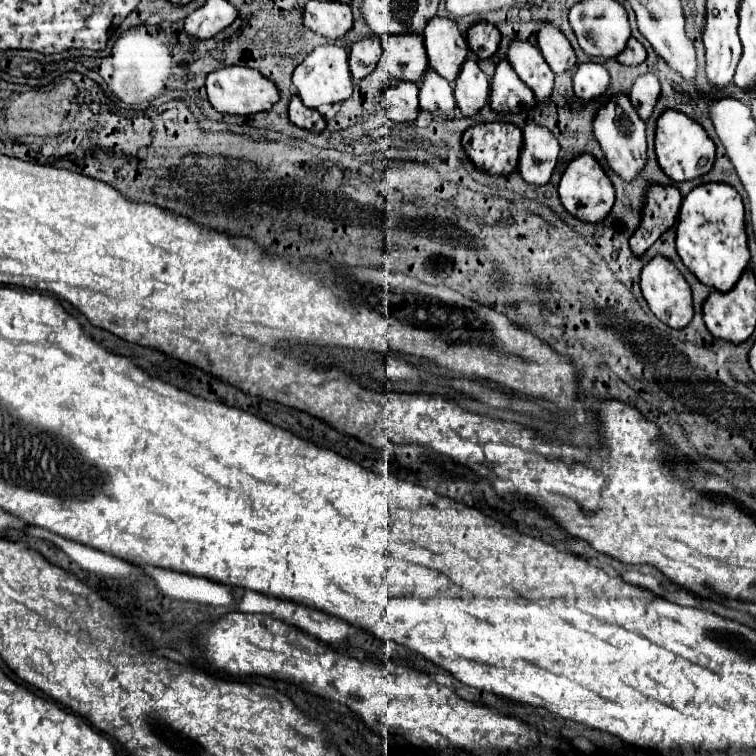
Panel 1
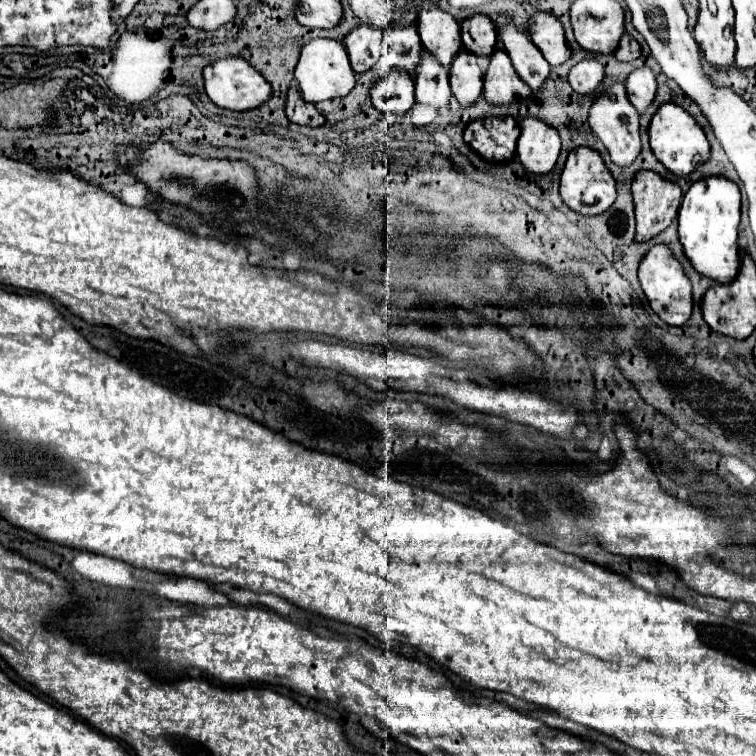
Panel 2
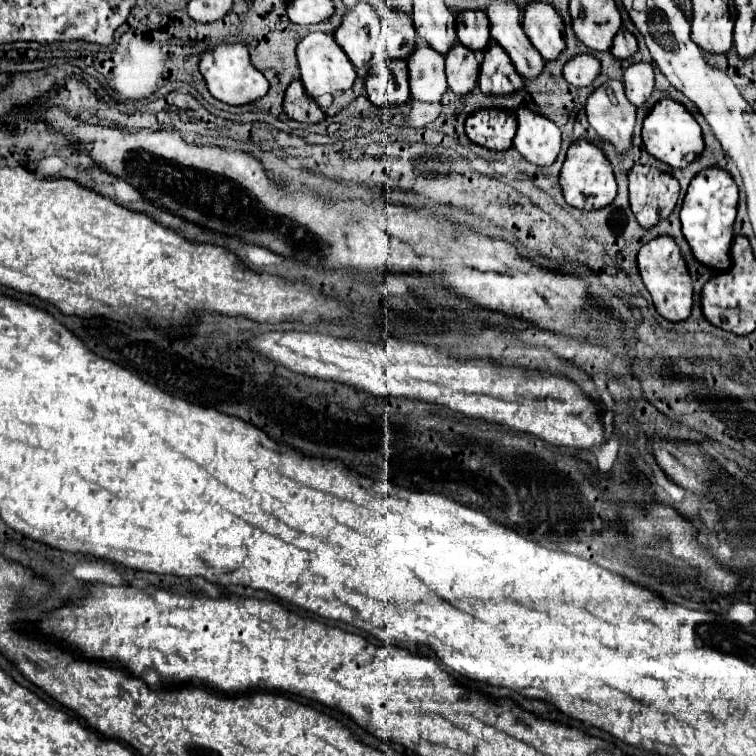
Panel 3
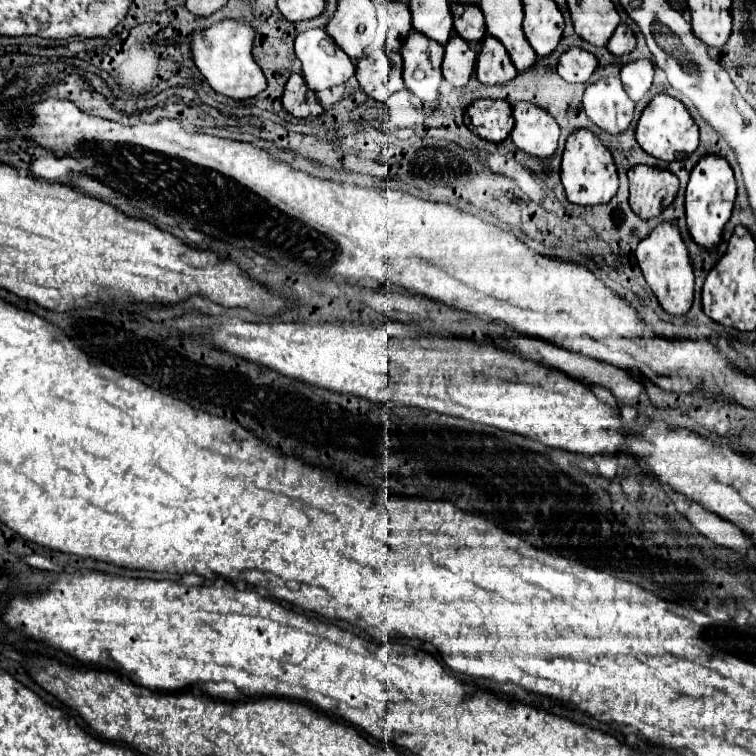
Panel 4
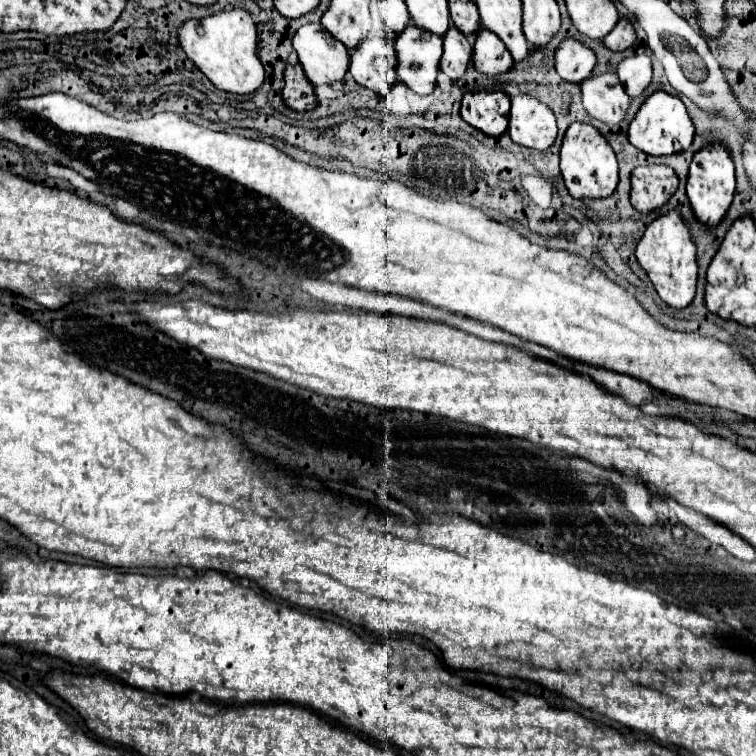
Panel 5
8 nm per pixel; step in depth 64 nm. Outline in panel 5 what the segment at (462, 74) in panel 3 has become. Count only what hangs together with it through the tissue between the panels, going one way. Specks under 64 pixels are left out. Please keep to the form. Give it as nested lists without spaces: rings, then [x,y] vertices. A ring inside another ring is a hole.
[[[448,28],[448,36],[444,36],[444,54],[440,58],[440,70],[450,80],[460,80],[464,70],[468,68],[468,62],[472,58],[472,46],[466,40],[462,32],[456,32],[456,28]]]

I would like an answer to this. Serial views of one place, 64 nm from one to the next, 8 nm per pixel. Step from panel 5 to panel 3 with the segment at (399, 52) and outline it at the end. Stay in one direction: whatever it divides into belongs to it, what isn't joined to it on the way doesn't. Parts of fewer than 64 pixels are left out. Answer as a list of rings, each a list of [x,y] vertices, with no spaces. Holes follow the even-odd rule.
[[[418,40],[412,60],[406,62],[412,98],[420,102],[440,102],[448,86],[444,76],[444,56],[440,56],[440,52],[432,52],[428,44]]]

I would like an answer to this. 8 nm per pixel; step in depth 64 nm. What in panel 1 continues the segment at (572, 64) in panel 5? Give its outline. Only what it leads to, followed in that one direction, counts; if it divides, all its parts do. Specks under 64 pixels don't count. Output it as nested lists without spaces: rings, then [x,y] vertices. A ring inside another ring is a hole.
[[[584,62],[584,64],[578,64],[572,76],[572,84],[574,84],[576,96],[580,96],[582,100],[592,100],[602,92],[606,92],[610,84],[610,76],[602,64]]]

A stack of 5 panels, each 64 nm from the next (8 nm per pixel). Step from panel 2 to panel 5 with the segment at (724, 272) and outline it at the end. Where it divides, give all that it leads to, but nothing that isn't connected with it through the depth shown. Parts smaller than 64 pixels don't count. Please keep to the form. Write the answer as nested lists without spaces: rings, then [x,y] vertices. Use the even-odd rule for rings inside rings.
[[[710,144],[710,146],[700,148],[694,154],[694,158],[690,162],[686,194],[688,194],[688,200],[690,200],[690,206],[692,206],[694,214],[696,214],[696,218],[702,224],[716,226],[722,220],[722,216],[726,214],[726,210],[728,210],[730,202],[732,202],[734,186],[736,186],[734,162],[732,162],[730,150],[724,148],[724,144]]]

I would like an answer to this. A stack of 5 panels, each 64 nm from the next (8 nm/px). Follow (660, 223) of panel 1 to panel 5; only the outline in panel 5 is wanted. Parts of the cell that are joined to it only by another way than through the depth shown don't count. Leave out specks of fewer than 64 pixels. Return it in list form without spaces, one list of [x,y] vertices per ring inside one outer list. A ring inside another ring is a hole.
[[[640,166],[634,174],[630,200],[640,212],[660,208],[678,188],[678,176],[670,166]]]

